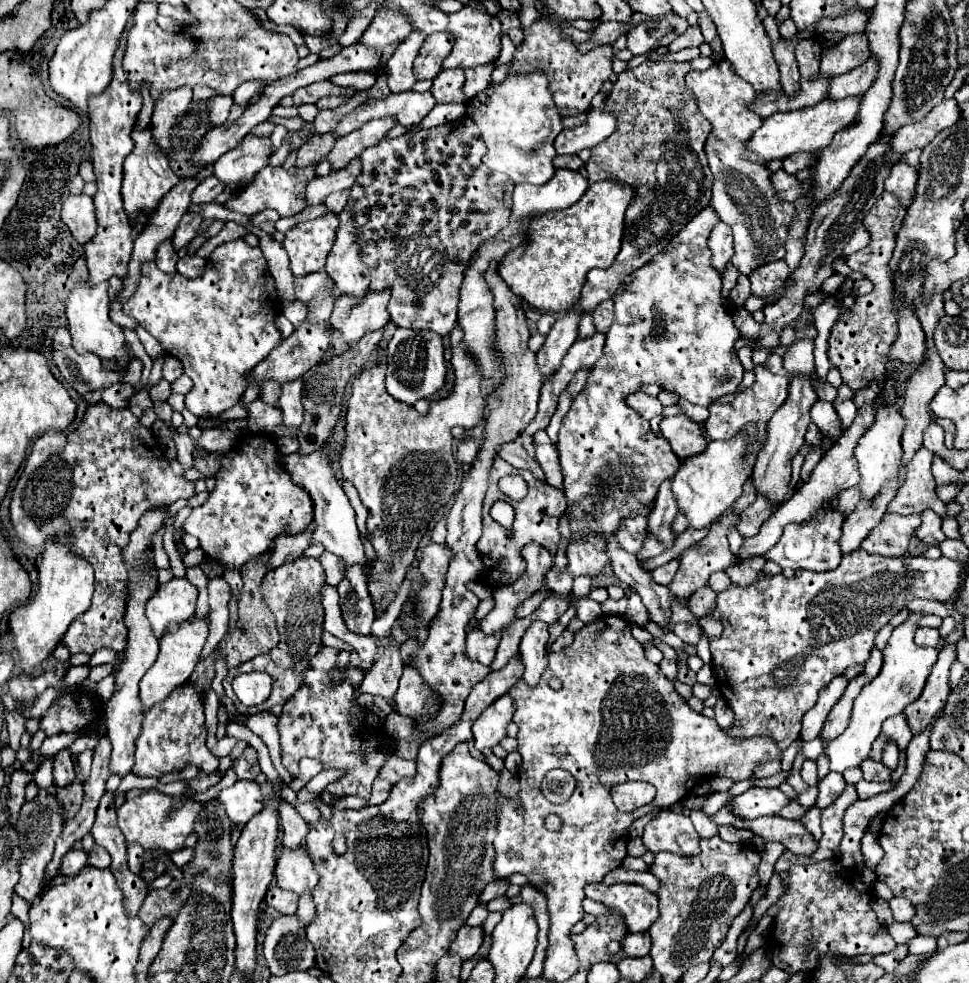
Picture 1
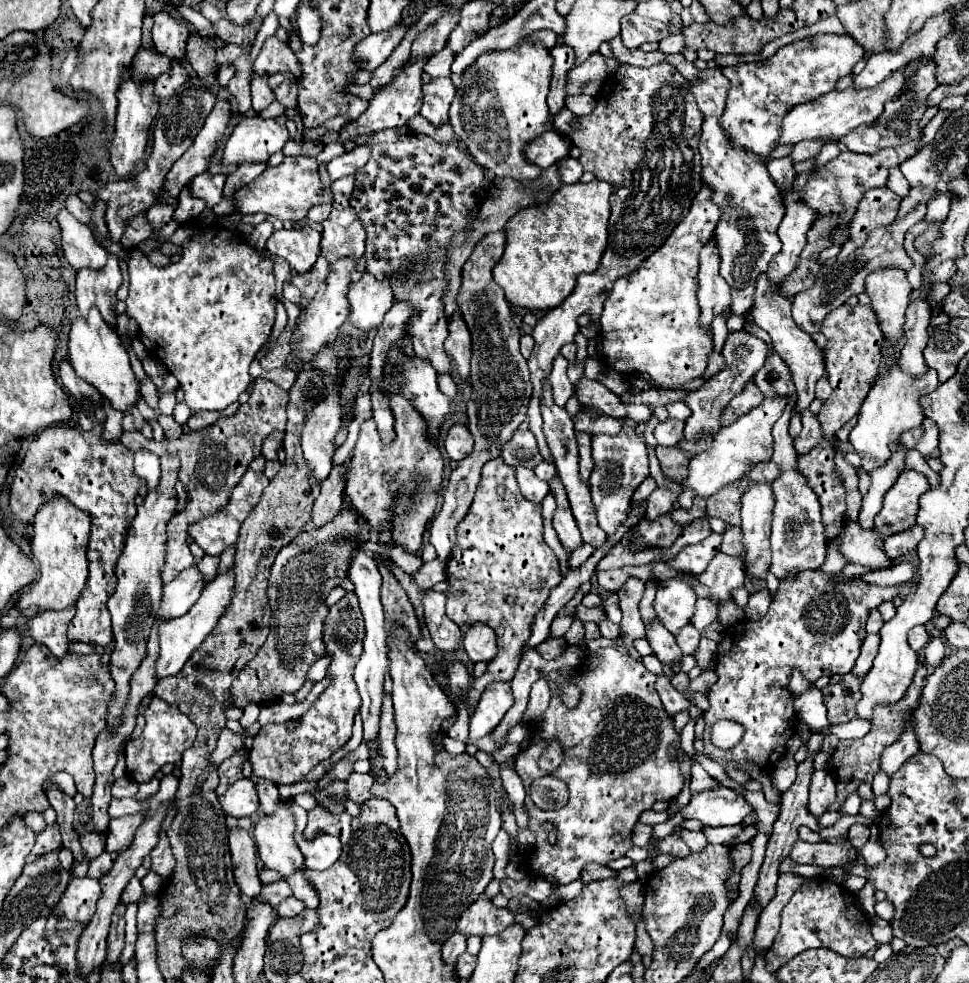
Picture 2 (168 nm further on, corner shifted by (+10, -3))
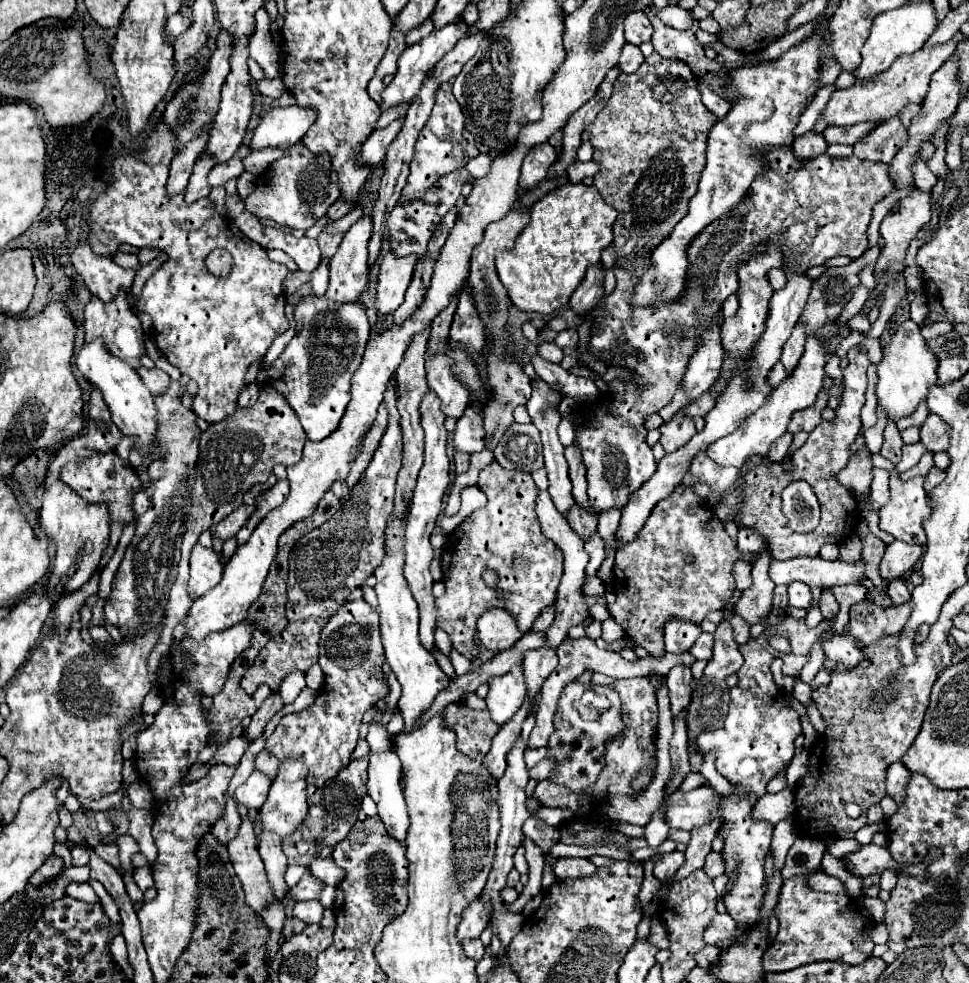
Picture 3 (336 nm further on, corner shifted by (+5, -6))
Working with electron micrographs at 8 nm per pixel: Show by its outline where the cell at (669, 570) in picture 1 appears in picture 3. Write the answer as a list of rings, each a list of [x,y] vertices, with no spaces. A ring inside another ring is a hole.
[[[740,529],[736,547],[738,547],[740,551],[760,553],[760,549],[768,549],[768,543],[764,541],[764,537],[760,537],[760,533],[752,533],[752,529],[746,529],[746,531]]]

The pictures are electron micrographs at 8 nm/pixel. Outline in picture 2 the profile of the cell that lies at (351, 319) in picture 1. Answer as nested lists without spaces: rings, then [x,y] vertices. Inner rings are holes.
[[[363,274],[359,282],[351,282],[349,292],[349,322],[359,330],[373,330],[383,322],[385,312],[393,306],[389,282],[377,282],[375,276]]]

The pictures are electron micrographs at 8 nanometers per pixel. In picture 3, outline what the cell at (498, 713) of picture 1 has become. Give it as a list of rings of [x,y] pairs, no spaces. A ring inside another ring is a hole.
[[[516,667],[512,669],[512,673],[506,673],[504,677],[494,677],[492,681],[488,681],[488,685],[490,685],[486,695],[488,711],[498,725],[504,725],[524,703],[526,697],[524,669]]]

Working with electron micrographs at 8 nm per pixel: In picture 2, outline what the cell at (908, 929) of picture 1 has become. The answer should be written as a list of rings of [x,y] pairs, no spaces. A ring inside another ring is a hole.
[[[873,918],[873,920],[871,920],[871,930],[873,930],[873,938],[875,938],[879,944],[889,944],[891,938],[893,938],[889,922],[885,922],[885,920],[881,920],[881,918]]]

